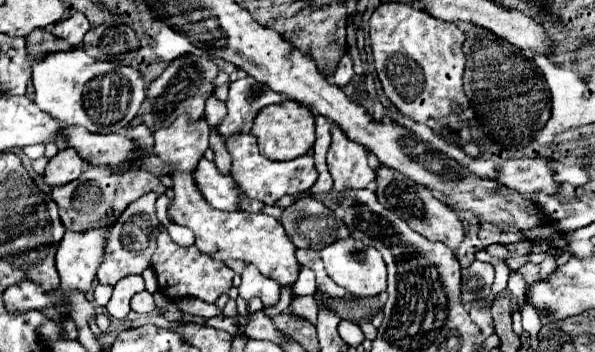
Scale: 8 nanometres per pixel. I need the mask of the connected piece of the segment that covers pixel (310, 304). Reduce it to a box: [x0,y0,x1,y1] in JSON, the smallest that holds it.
[290,294,318,326]

